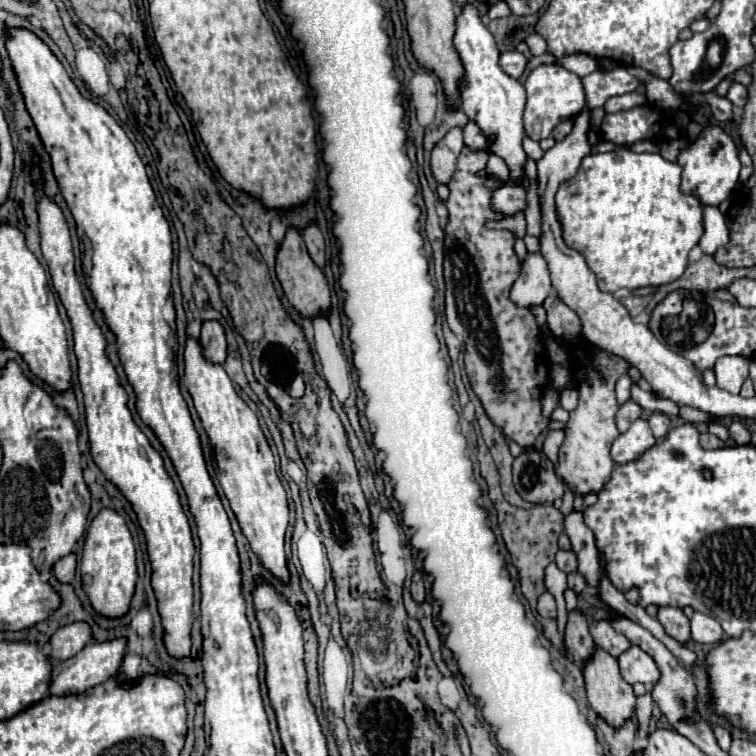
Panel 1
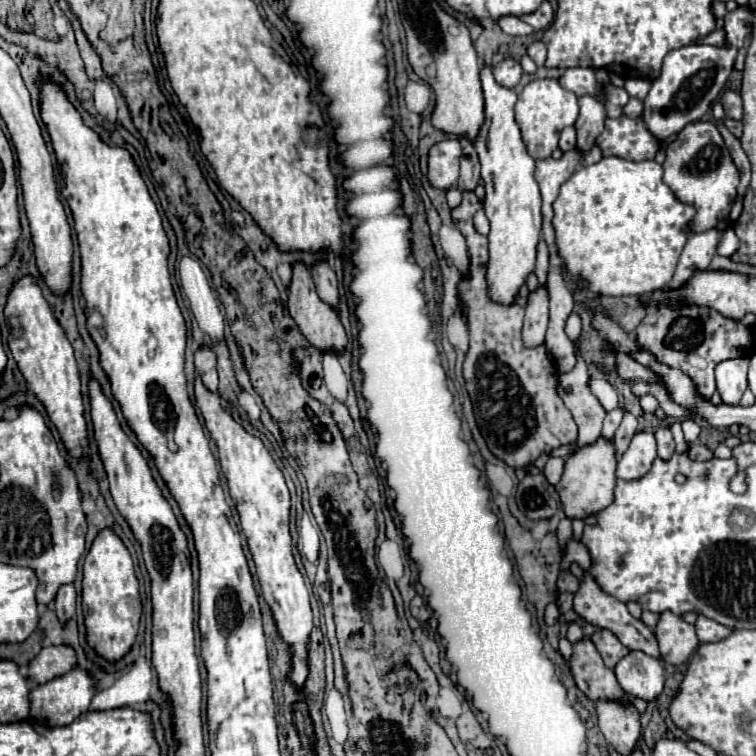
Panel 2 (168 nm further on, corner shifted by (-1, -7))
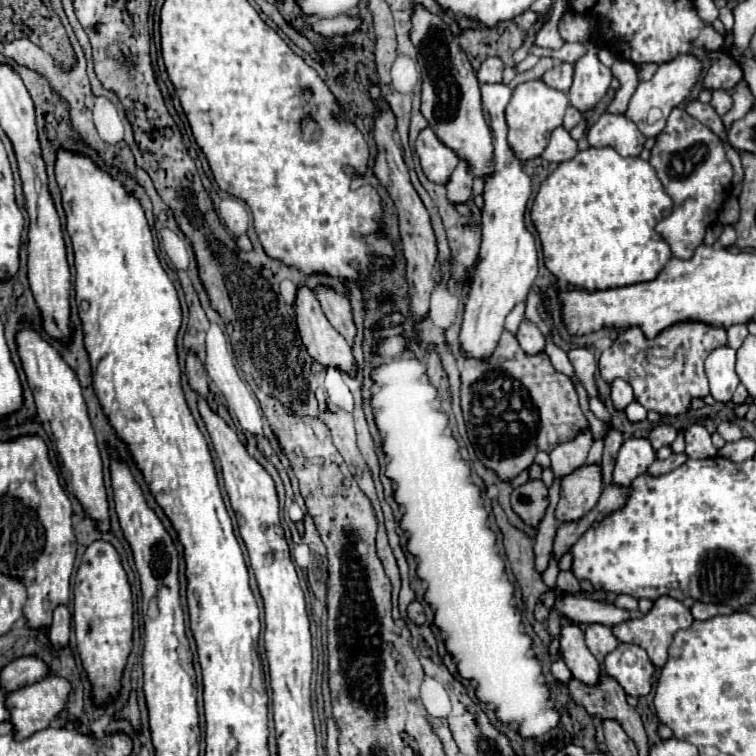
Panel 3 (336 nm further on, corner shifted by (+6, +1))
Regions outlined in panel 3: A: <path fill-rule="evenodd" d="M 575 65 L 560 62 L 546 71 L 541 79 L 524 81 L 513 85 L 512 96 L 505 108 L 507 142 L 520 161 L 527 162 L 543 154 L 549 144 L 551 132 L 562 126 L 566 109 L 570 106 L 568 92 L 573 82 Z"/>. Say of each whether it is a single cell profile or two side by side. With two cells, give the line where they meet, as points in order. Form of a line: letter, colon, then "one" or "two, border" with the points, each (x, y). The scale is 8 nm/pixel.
A: two, border (540, 79), (549, 86), (567, 92)

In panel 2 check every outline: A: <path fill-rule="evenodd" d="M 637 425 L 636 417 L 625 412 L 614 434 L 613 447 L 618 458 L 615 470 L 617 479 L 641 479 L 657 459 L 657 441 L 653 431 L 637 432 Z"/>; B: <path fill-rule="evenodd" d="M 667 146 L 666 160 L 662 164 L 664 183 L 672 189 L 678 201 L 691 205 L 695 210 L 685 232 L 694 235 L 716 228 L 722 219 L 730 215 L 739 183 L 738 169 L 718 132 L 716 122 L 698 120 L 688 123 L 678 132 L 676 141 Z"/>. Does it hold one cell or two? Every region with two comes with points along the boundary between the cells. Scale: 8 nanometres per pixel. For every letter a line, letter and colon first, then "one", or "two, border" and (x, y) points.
A: two, border (637, 432), (631, 437), (627, 447), (618, 458)
B: one

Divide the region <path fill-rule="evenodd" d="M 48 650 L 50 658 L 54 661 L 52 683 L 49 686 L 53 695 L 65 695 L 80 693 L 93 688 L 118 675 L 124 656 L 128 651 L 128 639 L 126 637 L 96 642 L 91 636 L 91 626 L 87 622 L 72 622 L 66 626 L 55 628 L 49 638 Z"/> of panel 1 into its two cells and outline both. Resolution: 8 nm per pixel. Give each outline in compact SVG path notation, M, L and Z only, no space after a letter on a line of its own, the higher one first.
M72 622L66 626L55 628L49 638L48 650L52 661L63 661L73 658L92 642L91 626L87 622Z
M126 637L107 640L107 642L96 642L92 640L82 648L73 658L54 663L52 683L49 686L50 693L53 695L65 695L70 693L80 693L93 688L118 675L122 666L124 656L129 653L128 639Z

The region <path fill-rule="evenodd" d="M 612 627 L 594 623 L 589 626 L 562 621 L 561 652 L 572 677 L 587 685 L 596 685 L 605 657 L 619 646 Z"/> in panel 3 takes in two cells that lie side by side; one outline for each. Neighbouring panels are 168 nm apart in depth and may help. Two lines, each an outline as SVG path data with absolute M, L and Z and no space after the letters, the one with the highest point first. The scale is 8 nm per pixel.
M563 620L560 644L560 655L563 656L572 677L587 685L596 685L599 674L603 671L603 665L598 663L587 647L583 625Z
M600 623L583 627L583 630L589 651L598 660L598 663L603 665L605 657L619 646L619 639L613 634L612 627L600 625Z

